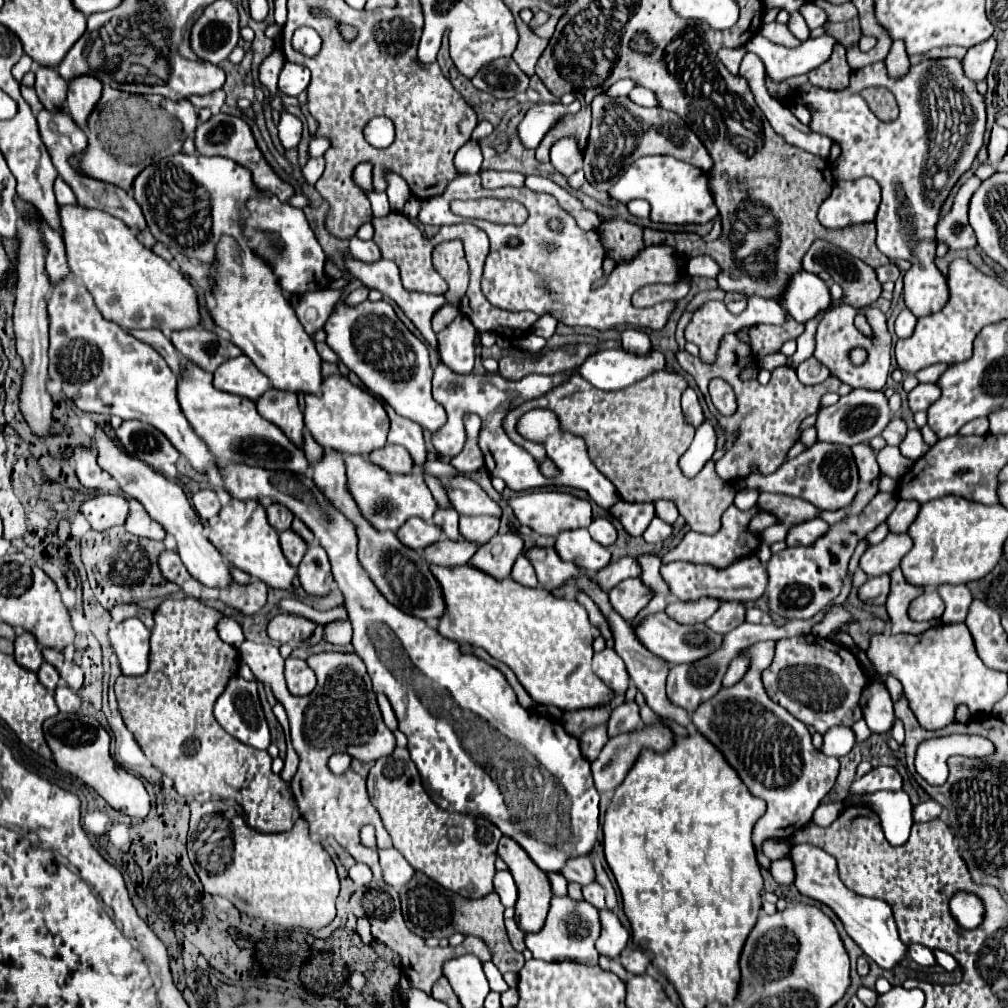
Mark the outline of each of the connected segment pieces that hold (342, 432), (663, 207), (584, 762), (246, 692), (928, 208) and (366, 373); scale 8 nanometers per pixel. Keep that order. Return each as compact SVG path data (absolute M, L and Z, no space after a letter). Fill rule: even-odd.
M340 373L326 375L322 379L320 395L306 395L306 411L304 411L304 423L312 437L322 447L334 447L342 453L356 453L356 455L368 455L374 449L380 449L386 445L388 435L388 415L380 401L376 401L370 393L356 387L348 377Z
M654 155L636 159L610 189L610 195L622 203L632 199L646 199L652 205L650 219L656 223L708 223L718 215L718 207L708 183L710 177L706 171L670 155Z
M216 463L216 471L218 475L222 477L224 481L224 489L228 491L228 495L232 499L256 499L260 505L264 507L270 507L272 503L286 503L286 507L290 507L290 511L302 519L310 529L312 533L316 535L316 539L320 539L320 545L326 549L328 557L330 557L330 563L332 563L332 573L334 573L334 579L338 581L340 585L340 591L344 593L346 597L346 605L348 605L348 615L350 615L350 621L352 621L352 627L354 627L354 651L358 651L358 655L362 657L362 661L366 663L368 671L370 671L370 679L372 679L372 685L374 685L374 691L380 691L384 693L392 707L394 707L394 713L398 717L398 729L402 733L406 733L408 737L408 749L410 749L410 755L412 755L412 761L416 763L418 771L420 771L420 777L422 777L422 783L430 795L430 799L440 805L442 809L446 811L456 811L456 813L476 813L476 815L484 815L486 819L490 819L494 825L500 827L500 831L508 837L512 837L514 841L518 841L518 845L530 855L530 859L546 873L562 873L562 867L566 865L568 859L572 857L582 857L582 855L588 855L594 845L598 843L598 829L600 829L600 821L598 821L598 791L594 787L594 781L592 781L592 773L590 773L590 763L588 759L584 759L584 755L580 753L580 745L578 745L578 739L568 735L562 721L558 719L558 723L550 717L544 717L536 711L528 711L524 709L518 699L516 699L516 693L512 691L512 687L508 685L506 677L494 669L492 665L488 665L486 661L474 657L472 653L462 653L460 651L460 645L452 639L446 639L442 637L436 629L432 629L424 619L418 619L414 615L406 615L402 611L398 611L392 603L386 603L386 599L382 599L382 595L378 595L378 589L370 583L370 577L366 575L366 571L362 571L358 559L356 559L356 531L354 531L354 525L344 517L344 515L338 515L338 511L334 511L334 507L330 507L326 503L326 499L322 499L322 493L318 491L318 487L314 487L314 483L310 483L310 469L306 475L294 475L294 473L288 473L288 471L268 471L268 469L262 469L262 467L250 467L250 465L244 465L244 463ZM504 733L522 733L522 741L514 743L514 739L506 739ZM530 789L532 789L532 821L530 821Z
M240 677L230 679L226 691L216 701L214 717L238 741L242 741L242 743L246 743L250 747L256 747L256 749L268 749L268 745L270 745L270 729L268 729L268 723L264 719L264 711L262 711L260 699L258 699L256 683L244 681Z
M924 59L924 61L920 61L918 65L910 65L910 69L908 69L908 73L904 75L904 77L900 77L900 79L892 79L890 75L888 75L888 71L886 71L886 63L884 61L878 61L878 63L872 63L872 65L868 65L868 67L862 67L862 69L858 69L856 73L852 73L850 75L850 87L846 87L846 89L842 89L842 91L824 91L824 89L818 89L818 87L814 87L814 85L806 85L806 87L802 87L800 89L800 95L796 97L796 103L802 103L802 105L812 105L812 123L810 123L810 129L812 131L818 131L818 133L824 133L824 135L828 135L830 139L838 139L838 143L842 143L842 157L838 159L838 163L834 165L834 175L836 175L836 179L848 179L848 181L852 181L852 179L860 179L860 177L872 177L872 179L876 179L878 181L878 185L880 185L880 189L882 189L882 203L880 203L880 209L878 209L878 219L876 219L876 227L878 227L878 239L876 239L876 243L878 243L878 249L882 251L882 253L906 253L906 259L912 263L912 267L904 273L904 299L906 299L906 307L916 315L916 317L926 317L926 315L932 315L932 313L936 313L936 311L940 311L944 305L946 305L946 301L948 301L948 283L946 283L946 279L944 279L944 275L938 271L938 267L934 265L934 257L936 257L936 245L938 245L938 241L936 241L936 223L938 223L938 215L940 215L940 209L942 209L942 205L944 205L944 201L946 201L946 197L950 195L950 191L952 191L952 187L956 185L956 181L970 169L970 165L974 163L974 159L976 159L976 155L978 155L978 151L982 149L982 145L984 145L984 131L986 131L986 101L984 101L984 95L980 95L978 93L978 89L976 89L976 83L970 79L970 77L966 77L966 73L964 73L964 69L962 69L962 59ZM866 87L886 87L886 89L890 89L892 93L894 93L894 97L896 97L896 101L898 101L898 107L900 107L900 115L898 115L898 119L894 119L894 121L888 121L888 123L884 123L884 121L880 121L872 111L870 111L870 107L868 107L868 103L862 99L862 95L860 95L860 91L862 89L866 89ZM942 93L946 93L946 99L948 99L948 93L952 93L952 95L956 95L960 101L956 101L954 103L954 123L952 123L952 127L958 127L958 139L954 141L952 139L952 135L950 135L950 129L944 125L936 125L936 111L938 111L938 105L936 105L936 101L938 101L938 95L940 95L940 99L942 99ZM930 131L932 131L932 139L936 137L936 139L942 139L942 155L948 155L948 163L938 163L938 169L930 169L928 167L928 157L930 157Z
M344 301L334 307L324 323L326 343L340 357L340 361L354 371L370 391L384 397L384 401L402 417L416 421L430 433L438 431L446 421L444 407L438 405L430 393L432 367L426 345L416 339L406 325L396 317L390 303L364 301L354 307Z

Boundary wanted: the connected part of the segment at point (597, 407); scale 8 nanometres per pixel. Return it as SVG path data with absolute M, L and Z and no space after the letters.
M664 369L646 377L642 383L634 383L620 391L600 391L580 375L574 375L562 387L550 391L550 395L510 411L506 417L506 433L514 439L514 443L526 447L526 451L538 459L542 473L556 475L556 467L546 459L545 448L516 431L518 419L530 409L550 409L556 413L564 431L580 435L586 441L594 465L616 485L624 501L644 503L672 499L692 531L712 535L720 529L720 517L726 507L734 503L736 491L730 483L716 475L712 461L708 461L694 479L688 479L678 467L678 459L690 447L690 439L694 435L694 429L684 423L680 409L680 397L686 389L688 381L680 373Z

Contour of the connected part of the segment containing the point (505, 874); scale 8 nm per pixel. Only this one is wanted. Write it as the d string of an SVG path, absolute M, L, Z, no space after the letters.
M498 871L498 873L496 873L494 891L500 895L504 907L514 907L514 905L516 905L518 889L516 889L516 883L514 883L510 871Z

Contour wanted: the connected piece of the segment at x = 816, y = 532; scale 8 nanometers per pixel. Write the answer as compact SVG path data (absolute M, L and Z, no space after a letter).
M812 519L806 523L796 525L790 533L788 533L788 547L796 547L796 545L812 545L816 539L820 539L822 535L826 535L830 529L830 525L822 519Z

